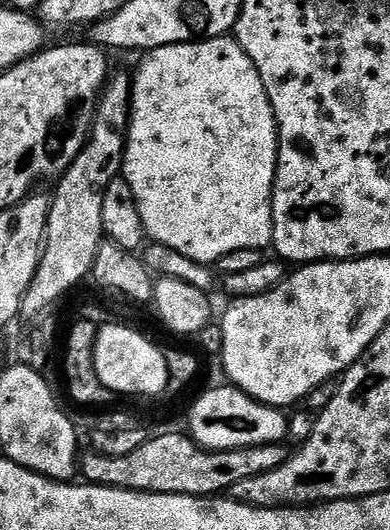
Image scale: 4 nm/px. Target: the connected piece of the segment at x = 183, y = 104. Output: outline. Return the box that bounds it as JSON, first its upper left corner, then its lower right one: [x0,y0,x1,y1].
[121,36,278,267]

